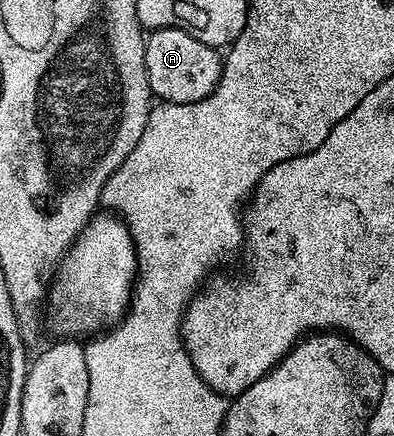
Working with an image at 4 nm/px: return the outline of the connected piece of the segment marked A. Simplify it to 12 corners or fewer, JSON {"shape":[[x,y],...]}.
{"shape":[[179,28],[146,36],[150,91],[168,104],[212,94],[219,49]]}

